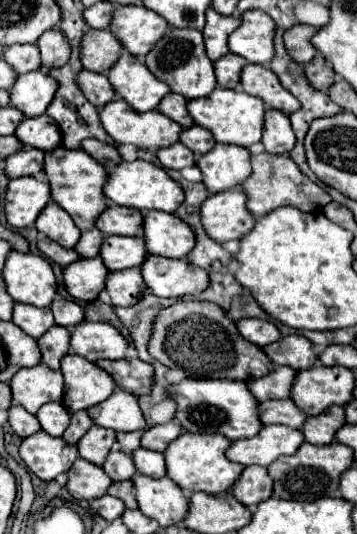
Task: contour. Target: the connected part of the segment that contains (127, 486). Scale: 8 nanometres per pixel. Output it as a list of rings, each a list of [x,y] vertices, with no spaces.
[[[124,480],[124,482],[114,482],[110,488],[108,488],[108,494],[120,498],[124,502],[126,508],[134,510],[138,508],[138,502],[134,498],[134,488],[132,488],[132,482],[130,480]]]

